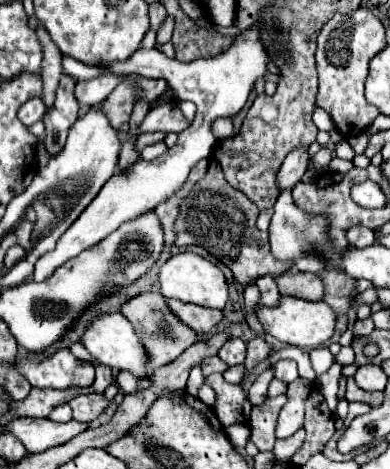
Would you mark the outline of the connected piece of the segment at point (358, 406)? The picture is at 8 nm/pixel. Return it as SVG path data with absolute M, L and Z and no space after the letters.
M349 403L349 413L347 413L347 417L345 417L343 427L347 429L349 423L351 423L355 417L366 414L367 411L369 411L369 405L367 405L367 403Z

